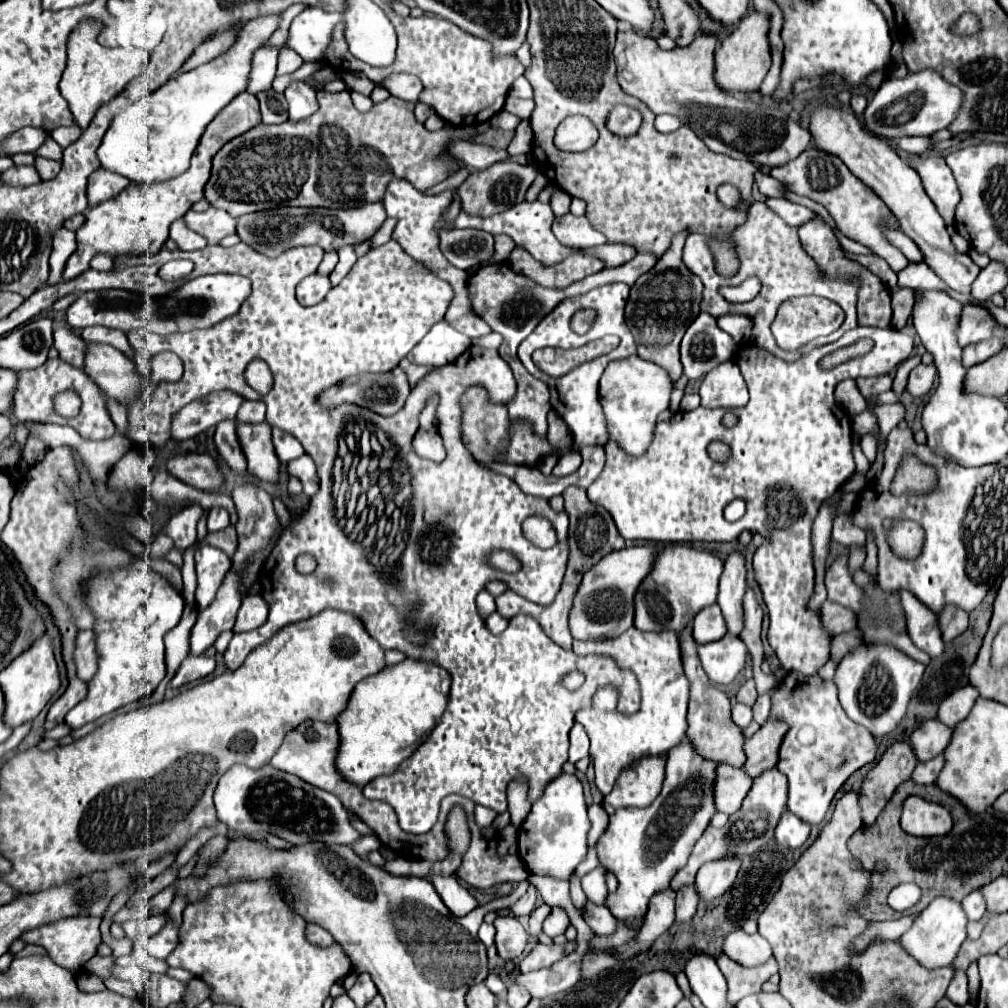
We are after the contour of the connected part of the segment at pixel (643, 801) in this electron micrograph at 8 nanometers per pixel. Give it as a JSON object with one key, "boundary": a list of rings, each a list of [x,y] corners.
{"boundary":[[[666,755],[660,759],[640,759],[634,763],[634,767],[630,767],[630,771],[622,771],[612,793],[604,797],[606,803],[610,803],[614,809],[648,807],[662,789],[664,765]]]}

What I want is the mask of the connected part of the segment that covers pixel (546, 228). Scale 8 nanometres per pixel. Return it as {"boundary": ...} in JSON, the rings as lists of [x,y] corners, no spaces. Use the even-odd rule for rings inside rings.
{"boundary":[[[534,201],[534,203],[518,203],[514,205],[512,209],[504,211],[504,213],[498,213],[498,215],[492,215],[492,217],[472,217],[472,215],[466,215],[464,211],[460,213],[460,217],[456,219],[456,229],[466,229],[466,227],[474,227],[474,229],[482,229],[482,231],[488,231],[492,235],[500,235],[500,233],[506,233],[514,239],[514,243],[518,247],[526,247],[526,251],[530,251],[530,255],[534,255],[534,259],[538,259],[538,263],[546,263],[550,267],[550,263],[560,263],[562,259],[566,259],[566,255],[574,253],[572,247],[564,247],[556,241],[554,233],[552,232],[552,223],[554,221],[554,214],[548,203],[540,203],[540,201]]]}

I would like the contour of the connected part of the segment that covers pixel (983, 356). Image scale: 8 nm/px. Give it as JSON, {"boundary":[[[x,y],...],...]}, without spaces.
{"boundary":[[[992,337],[988,341],[980,341],[976,345],[968,345],[968,347],[962,349],[962,363],[966,363],[966,369],[968,369],[968,367],[972,367],[976,363],[982,363],[982,361],[990,359],[1002,347],[1004,347],[1004,339],[1000,339],[1000,337]]]}

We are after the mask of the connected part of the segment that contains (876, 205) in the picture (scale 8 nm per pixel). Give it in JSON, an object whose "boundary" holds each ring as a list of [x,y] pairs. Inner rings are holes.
{"boundary":[[[810,147],[804,153],[800,153],[794,161],[790,161],[786,165],[780,165],[780,167],[774,167],[770,171],[770,175],[774,179],[778,179],[782,185],[786,185],[790,191],[794,191],[796,195],[806,195],[812,201],[824,205],[828,209],[828,213],[834,217],[838,229],[846,237],[866,245],[872,253],[886,259],[888,265],[892,267],[892,271],[900,273],[908,265],[908,259],[902,255],[900,249],[892,247],[886,241],[886,237],[882,233],[882,227],[880,227],[882,221],[890,219],[888,223],[894,229],[898,229],[898,219],[890,213],[890,209],[882,203],[882,199],[870,187],[866,187],[860,179],[856,179],[852,175],[852,171],[836,155],[830,155],[822,149]]]}

